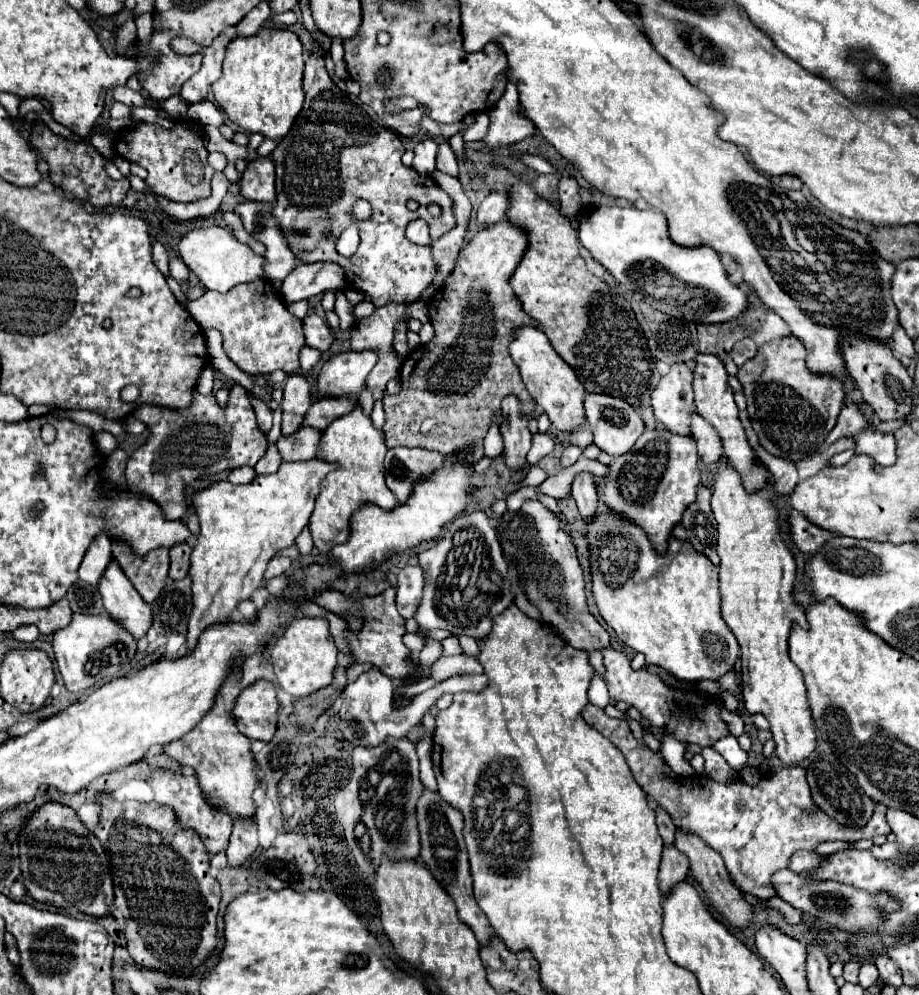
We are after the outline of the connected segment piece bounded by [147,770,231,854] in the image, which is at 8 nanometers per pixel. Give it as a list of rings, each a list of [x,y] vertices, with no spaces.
[[[165,770],[165,772],[153,772],[153,776],[149,776],[147,784],[155,792],[155,802],[161,806],[173,808],[179,826],[185,830],[195,830],[209,854],[217,854],[227,848],[229,836],[231,836],[231,820],[227,816],[217,816],[217,812],[213,812],[209,808],[209,804],[205,804],[205,798],[201,796],[195,776],[183,776],[183,774],[173,774],[173,772]]]

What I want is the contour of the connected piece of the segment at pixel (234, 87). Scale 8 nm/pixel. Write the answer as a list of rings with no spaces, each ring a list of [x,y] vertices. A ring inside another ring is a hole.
[[[259,30],[249,38],[233,38],[225,60],[223,74],[213,84],[213,94],[229,120],[249,134],[261,134],[281,140],[293,126],[303,108],[303,44],[291,30]]]

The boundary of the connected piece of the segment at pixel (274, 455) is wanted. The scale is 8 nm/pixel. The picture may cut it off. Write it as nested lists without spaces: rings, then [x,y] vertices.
[[[269,442],[265,456],[255,466],[255,472],[257,474],[269,474],[269,472],[275,472],[279,466],[281,466],[281,456],[279,456],[277,444],[275,442]]]

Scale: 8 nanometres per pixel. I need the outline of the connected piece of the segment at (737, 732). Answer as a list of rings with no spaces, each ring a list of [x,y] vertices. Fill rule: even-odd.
[[[721,710],[721,720],[727,724],[729,732],[733,736],[741,736],[743,734],[743,718],[737,712],[729,712],[729,710]]]

